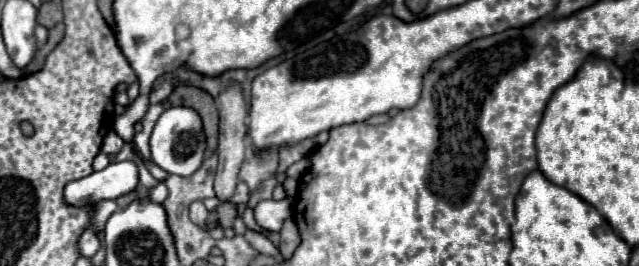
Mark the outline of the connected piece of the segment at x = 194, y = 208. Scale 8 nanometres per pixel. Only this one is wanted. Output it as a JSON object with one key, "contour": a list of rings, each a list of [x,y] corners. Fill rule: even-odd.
{"contour":[[[194,201],[192,205],[190,205],[190,219],[196,223],[196,225],[206,225],[206,221],[208,221],[208,217],[210,217],[210,211],[204,207],[204,203],[202,201]]]}

